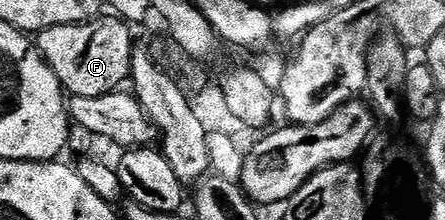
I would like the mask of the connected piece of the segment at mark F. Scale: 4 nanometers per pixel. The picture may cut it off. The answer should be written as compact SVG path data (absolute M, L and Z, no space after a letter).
M96 17L87 23L53 25L38 32L37 46L68 96L101 97L122 88L131 74L132 28L118 17Z

